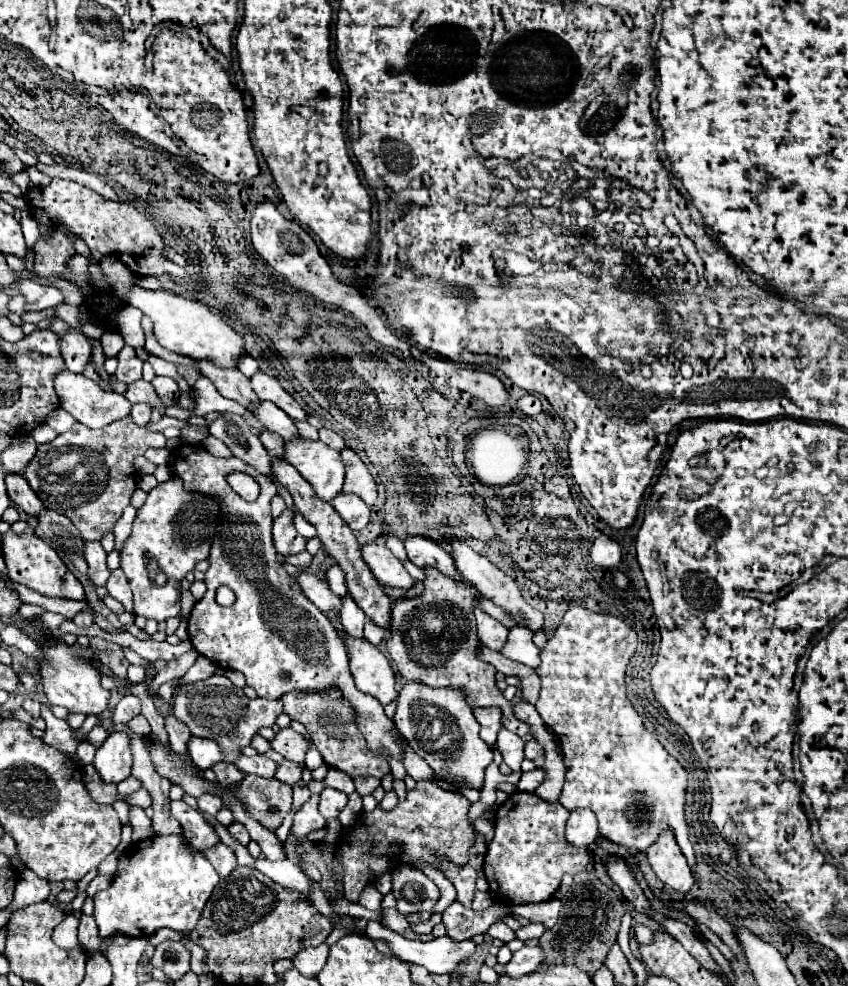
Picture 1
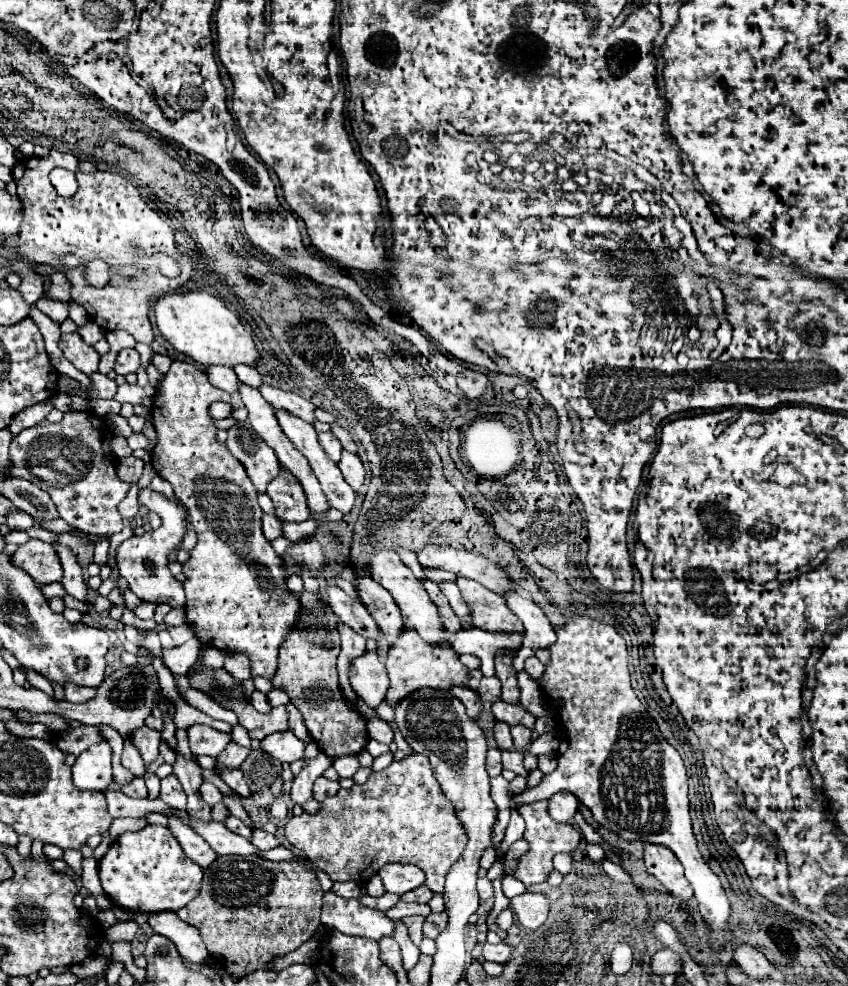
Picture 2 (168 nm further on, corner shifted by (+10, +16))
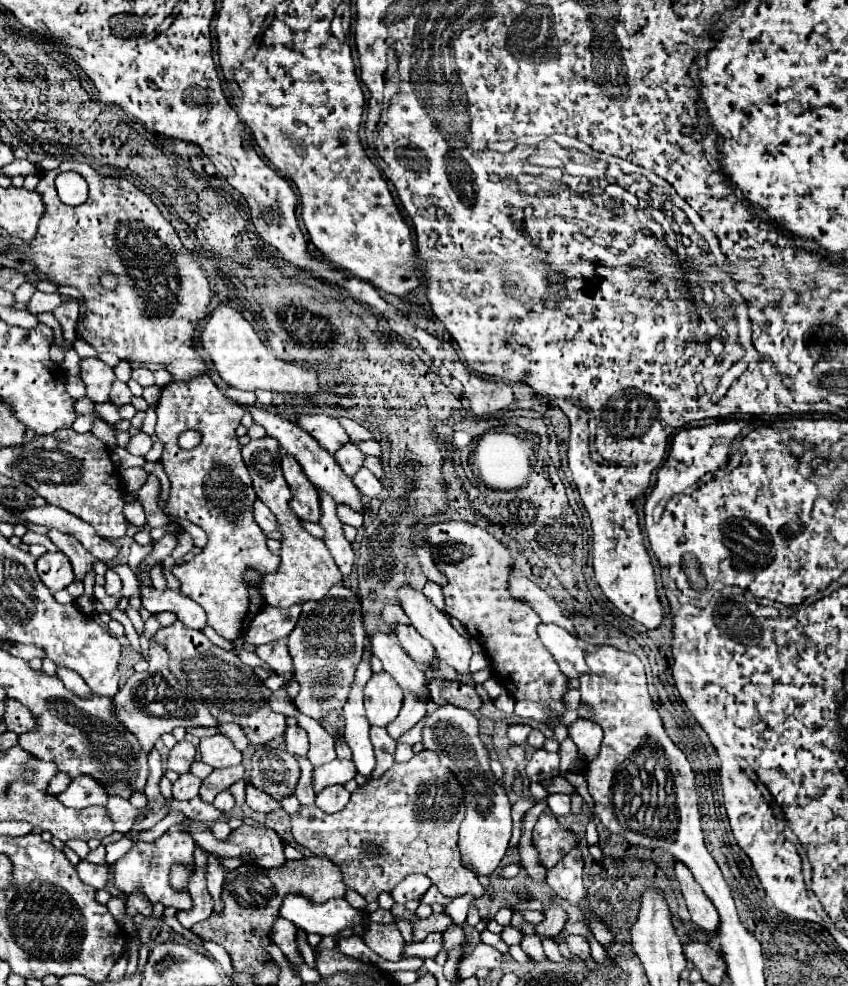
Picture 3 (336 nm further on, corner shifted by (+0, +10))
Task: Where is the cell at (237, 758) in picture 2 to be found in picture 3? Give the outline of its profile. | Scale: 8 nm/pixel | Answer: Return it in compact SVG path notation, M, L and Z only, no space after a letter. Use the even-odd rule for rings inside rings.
M244 766L214 770L206 780L202 780L202 786L200 786L200 800L212 804L218 792L228 790L228 788L230 788L236 780L240 780L242 776L244 776Z

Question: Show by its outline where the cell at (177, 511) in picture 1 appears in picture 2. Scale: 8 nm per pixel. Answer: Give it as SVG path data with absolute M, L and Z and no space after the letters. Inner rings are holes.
M150 486L142 488L138 492L138 504L146 506L150 512L156 512L162 518L162 526L156 530L148 530L142 536L132 536L130 540L122 542L118 546L118 554L116 554L116 562L118 562L118 570L120 574L128 580L130 590L144 602L166 602L172 608L184 608L186 598L184 598L184 588L182 582L178 582L170 570L168 570L168 554L178 550L184 536L186 536L186 508L182 508L180 500L176 498L166 498L160 492L154 492Z

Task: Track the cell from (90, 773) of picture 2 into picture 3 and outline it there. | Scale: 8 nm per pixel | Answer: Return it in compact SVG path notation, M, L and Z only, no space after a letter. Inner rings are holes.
M78 776L70 782L70 786L56 796L68 808L86 808L86 806L106 806L108 796L106 790L88 776Z

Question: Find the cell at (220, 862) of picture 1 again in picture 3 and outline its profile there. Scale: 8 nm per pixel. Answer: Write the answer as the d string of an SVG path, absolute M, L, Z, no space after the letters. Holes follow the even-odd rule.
M178 742L170 754L168 754L168 762L166 762L166 768L178 772L178 774L186 774L190 764L194 762L194 754L196 754L196 748L190 744L190 742Z

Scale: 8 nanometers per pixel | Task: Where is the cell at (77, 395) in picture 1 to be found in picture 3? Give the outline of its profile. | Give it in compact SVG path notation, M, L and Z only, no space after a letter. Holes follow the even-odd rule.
M116 380L116 382L112 384L112 404L114 404L116 408L120 408L120 406L124 406L124 404L130 404L130 400L132 400L132 394L130 394L128 384Z

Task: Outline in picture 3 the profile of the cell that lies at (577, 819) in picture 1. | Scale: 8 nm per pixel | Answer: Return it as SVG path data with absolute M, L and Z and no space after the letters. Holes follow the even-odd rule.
M550 794L546 802L548 802L548 808L550 808L554 814L566 816L566 814L570 812L570 796L568 796L568 794Z

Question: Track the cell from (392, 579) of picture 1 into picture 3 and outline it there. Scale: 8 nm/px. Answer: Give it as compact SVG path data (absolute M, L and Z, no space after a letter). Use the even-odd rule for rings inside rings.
M402 586L402 588L398 590L398 596L400 596L400 604L402 604L404 612L408 614L412 626L414 626L426 640L432 642L438 660L442 660L442 662L446 662L448 666L452 666L458 674L468 674L468 672L470 672L468 666L470 666L470 658L472 658L470 640L464 638L464 636L460 636L460 634L452 628L452 624L448 622L448 616L446 616L444 612L438 612L436 606L434 606L422 592L416 592L416 590L408 588L408 586Z

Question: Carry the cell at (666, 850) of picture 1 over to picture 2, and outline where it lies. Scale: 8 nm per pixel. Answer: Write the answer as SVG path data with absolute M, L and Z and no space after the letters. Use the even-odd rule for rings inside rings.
M646 842L644 844L644 862L646 862L646 870L652 876L656 876L670 894L674 894L676 898L680 898L684 902L688 902L692 898L692 886L688 884L688 880L684 876L684 868L676 860L676 856L672 856L670 848Z

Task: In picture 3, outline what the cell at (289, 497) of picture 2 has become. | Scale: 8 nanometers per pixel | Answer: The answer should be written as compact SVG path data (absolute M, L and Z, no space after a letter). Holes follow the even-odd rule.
M290 454L282 456L282 472L284 478L292 490L292 510L298 514L298 518L308 522L318 522L320 518L320 502L318 502L318 490L314 490L312 482L302 474L302 468Z

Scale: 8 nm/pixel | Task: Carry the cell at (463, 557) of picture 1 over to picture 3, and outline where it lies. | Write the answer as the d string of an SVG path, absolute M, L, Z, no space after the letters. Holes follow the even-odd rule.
M540 624L538 636L568 678L578 678L590 672L584 660L584 648L576 636L554 624Z

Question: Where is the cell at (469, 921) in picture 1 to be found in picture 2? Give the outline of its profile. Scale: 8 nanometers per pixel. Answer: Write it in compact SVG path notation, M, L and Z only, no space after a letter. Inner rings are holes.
M438 912L438 914L430 914L424 922L424 936L428 938L436 938L442 930L444 930L444 924L448 922L448 912Z

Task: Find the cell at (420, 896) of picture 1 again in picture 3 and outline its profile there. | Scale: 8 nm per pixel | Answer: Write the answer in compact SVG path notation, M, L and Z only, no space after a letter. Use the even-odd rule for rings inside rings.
M412 874L412 876L406 876L406 878L392 890L392 898L394 898L398 904L406 904L408 900L420 900L430 886L432 886L430 878L426 878L424 874Z

